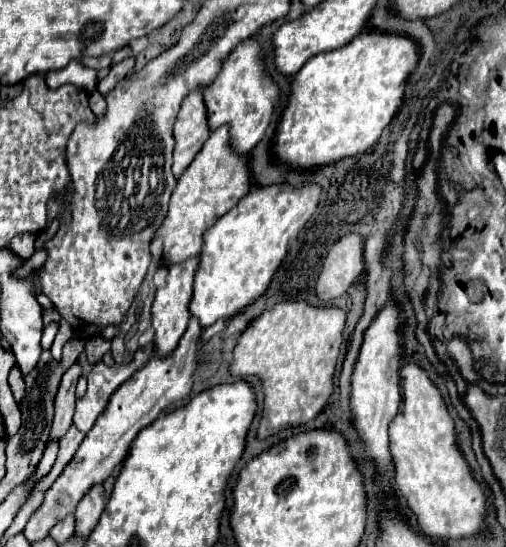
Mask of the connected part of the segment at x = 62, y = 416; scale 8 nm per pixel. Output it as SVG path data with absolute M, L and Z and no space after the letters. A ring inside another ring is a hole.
M75 362L61 380L57 398L55 398L55 418L53 418L53 428L51 428L51 438L59 440L67 428L71 426L71 418L73 418L73 408L75 408L75 386L77 380L81 378L81 364Z

